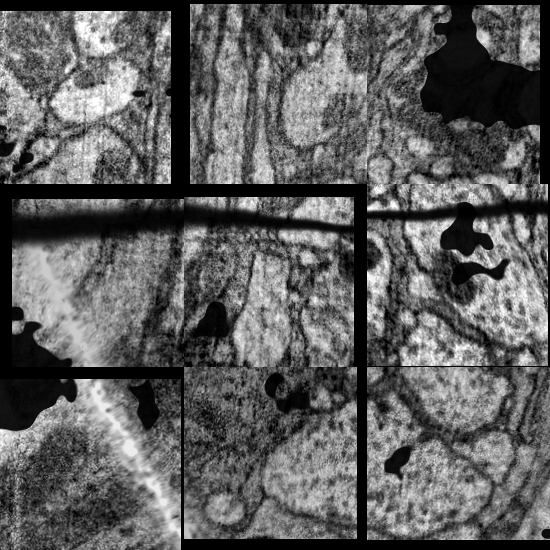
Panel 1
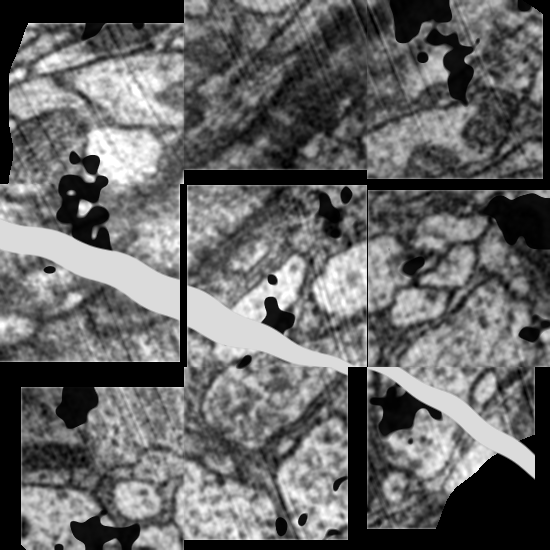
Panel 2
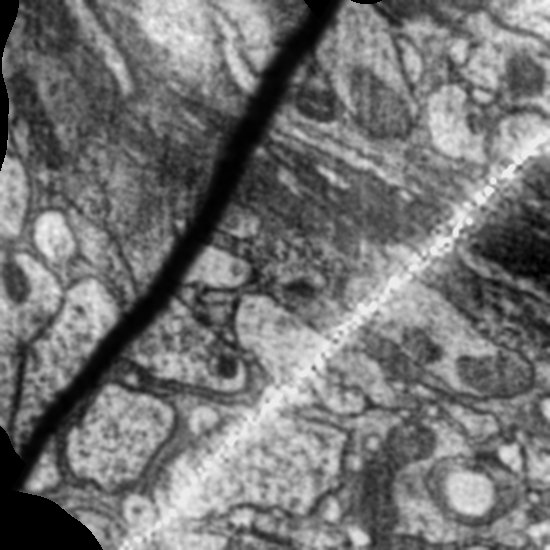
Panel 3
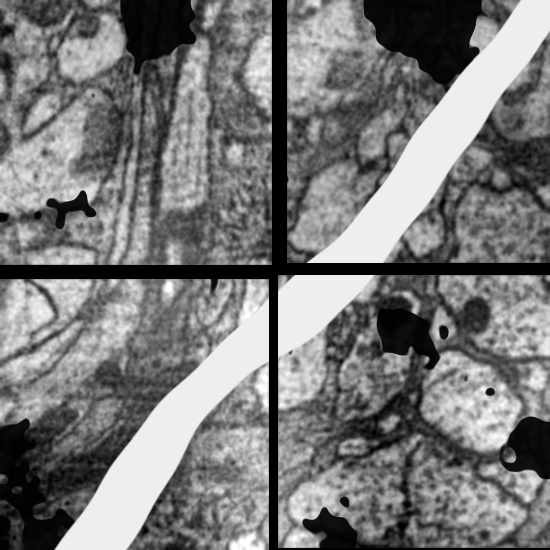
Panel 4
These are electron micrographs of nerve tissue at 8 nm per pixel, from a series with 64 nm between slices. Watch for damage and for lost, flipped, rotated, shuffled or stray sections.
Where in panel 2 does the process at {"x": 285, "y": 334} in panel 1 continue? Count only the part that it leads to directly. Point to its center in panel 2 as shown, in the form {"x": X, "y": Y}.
{"x": 260, "y": 310}

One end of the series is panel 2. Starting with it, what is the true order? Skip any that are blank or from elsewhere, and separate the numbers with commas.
2, 3, 4, 1

